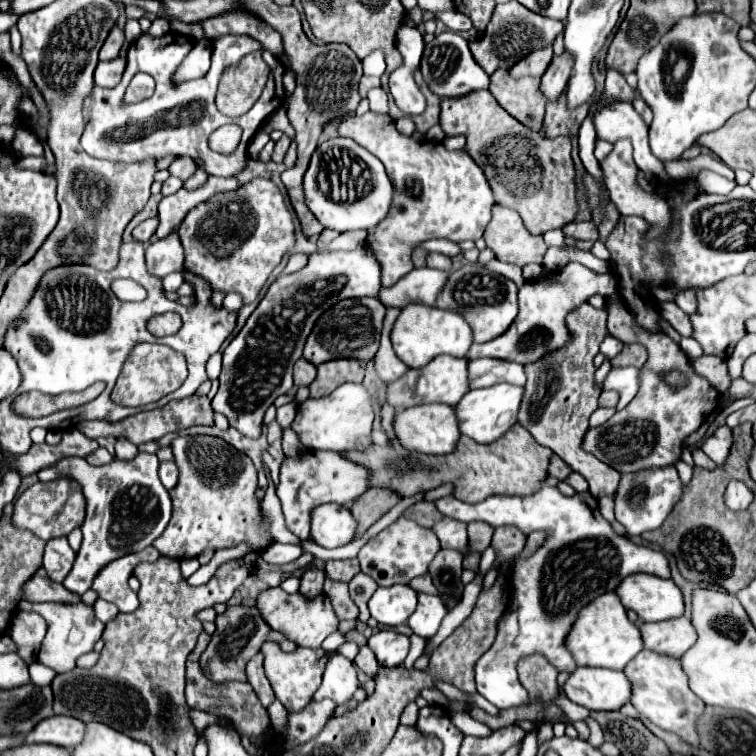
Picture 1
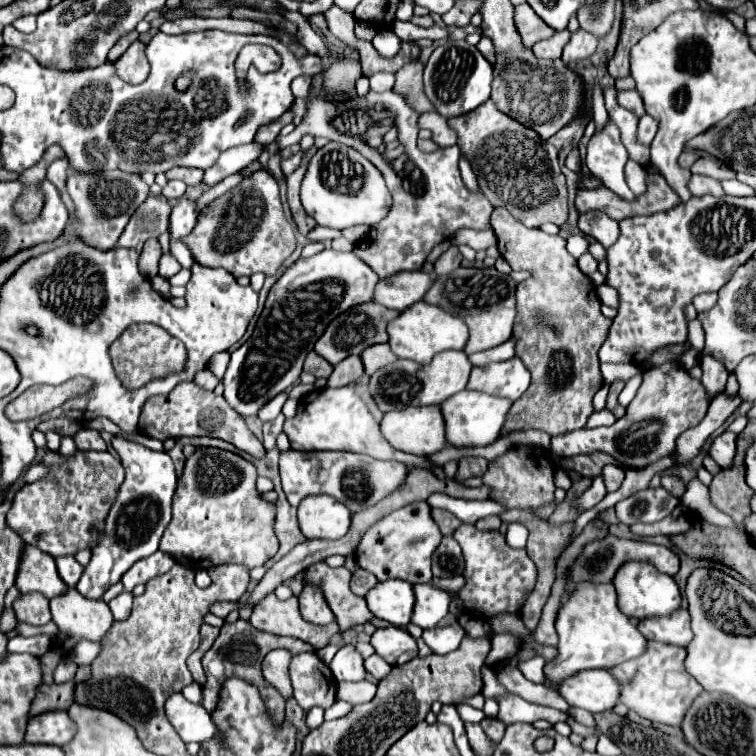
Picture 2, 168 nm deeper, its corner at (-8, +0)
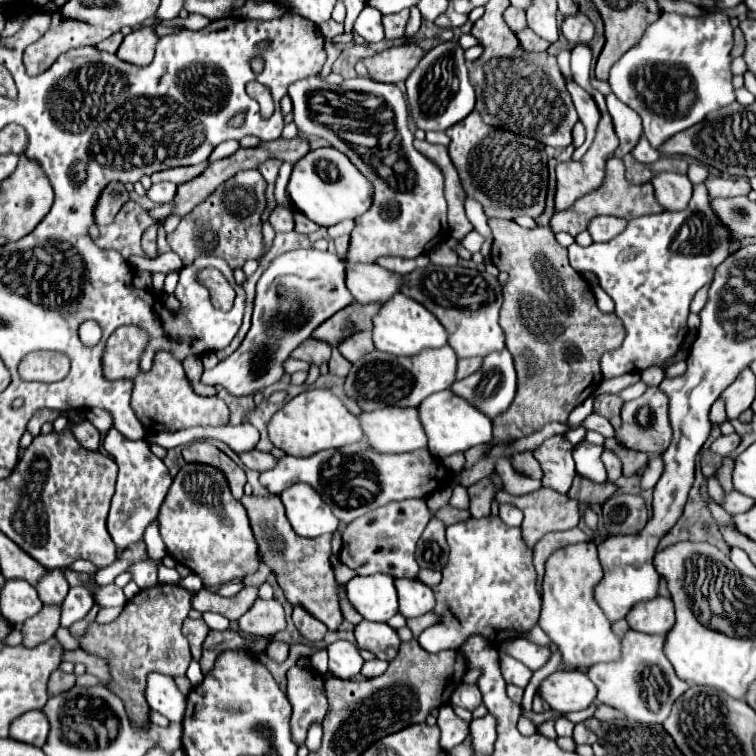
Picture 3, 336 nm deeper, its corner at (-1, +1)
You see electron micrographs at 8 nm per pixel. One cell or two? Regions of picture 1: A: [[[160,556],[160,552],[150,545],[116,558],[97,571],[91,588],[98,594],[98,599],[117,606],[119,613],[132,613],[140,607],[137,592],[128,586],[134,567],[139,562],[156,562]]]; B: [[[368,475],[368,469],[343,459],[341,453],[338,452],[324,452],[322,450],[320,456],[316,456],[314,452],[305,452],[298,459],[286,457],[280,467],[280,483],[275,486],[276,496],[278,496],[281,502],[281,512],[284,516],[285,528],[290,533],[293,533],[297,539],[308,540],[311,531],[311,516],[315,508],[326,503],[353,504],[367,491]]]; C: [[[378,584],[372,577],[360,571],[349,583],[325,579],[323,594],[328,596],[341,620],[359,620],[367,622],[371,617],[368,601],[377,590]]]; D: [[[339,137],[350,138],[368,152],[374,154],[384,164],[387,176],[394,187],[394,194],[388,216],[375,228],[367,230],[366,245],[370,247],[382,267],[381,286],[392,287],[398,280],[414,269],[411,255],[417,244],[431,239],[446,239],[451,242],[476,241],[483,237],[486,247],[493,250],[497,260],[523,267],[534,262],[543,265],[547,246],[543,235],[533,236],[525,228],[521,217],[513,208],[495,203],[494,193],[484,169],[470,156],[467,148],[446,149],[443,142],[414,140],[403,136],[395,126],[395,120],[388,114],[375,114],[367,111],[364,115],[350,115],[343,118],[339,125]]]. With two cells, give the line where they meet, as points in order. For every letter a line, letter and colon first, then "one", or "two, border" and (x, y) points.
A: one
B: one
C: two, border (348, 583), (348, 593), (358, 609), (357, 619)
D: two, border (494, 202), (490, 208), (489, 221), (482, 232), (483, 236)

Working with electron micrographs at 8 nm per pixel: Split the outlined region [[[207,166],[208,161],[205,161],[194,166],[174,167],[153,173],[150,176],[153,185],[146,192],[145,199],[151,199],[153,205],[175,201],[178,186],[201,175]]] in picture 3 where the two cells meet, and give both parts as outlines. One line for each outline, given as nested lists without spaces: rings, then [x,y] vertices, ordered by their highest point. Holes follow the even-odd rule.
[[[205,161],[204,163],[194,166],[174,167],[161,172],[156,172],[150,177],[153,184],[171,182],[179,186],[182,183],[188,183],[191,179],[195,179],[195,177],[201,175],[207,166],[208,161]]]
[[[160,182],[153,184],[146,192],[145,199],[153,201],[151,204],[166,204],[175,201],[178,185],[171,182]]]

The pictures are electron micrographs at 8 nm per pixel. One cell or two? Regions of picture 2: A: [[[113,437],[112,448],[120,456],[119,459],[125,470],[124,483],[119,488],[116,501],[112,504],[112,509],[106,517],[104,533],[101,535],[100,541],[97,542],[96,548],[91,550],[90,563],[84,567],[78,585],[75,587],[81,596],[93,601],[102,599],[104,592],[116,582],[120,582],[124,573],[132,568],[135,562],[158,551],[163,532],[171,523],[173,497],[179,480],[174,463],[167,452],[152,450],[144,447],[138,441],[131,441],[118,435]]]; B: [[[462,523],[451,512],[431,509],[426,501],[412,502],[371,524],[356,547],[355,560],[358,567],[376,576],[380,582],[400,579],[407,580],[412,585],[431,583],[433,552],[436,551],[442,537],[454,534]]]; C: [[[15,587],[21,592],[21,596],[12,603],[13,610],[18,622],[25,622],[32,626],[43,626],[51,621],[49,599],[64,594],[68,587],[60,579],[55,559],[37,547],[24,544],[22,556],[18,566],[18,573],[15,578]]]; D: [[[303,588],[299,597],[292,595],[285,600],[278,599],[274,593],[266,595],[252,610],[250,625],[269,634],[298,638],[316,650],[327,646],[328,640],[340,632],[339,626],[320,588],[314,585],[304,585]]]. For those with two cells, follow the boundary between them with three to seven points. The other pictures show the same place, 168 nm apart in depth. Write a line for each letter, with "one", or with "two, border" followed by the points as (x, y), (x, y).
A: one
B: two, border (431, 509), (430, 515), (443, 535)
C: two, border (21, 594), (39, 591), (48, 599)
D: two, border (298, 597), (298, 609), (306, 620), (316, 624), (326, 624), (334, 621)

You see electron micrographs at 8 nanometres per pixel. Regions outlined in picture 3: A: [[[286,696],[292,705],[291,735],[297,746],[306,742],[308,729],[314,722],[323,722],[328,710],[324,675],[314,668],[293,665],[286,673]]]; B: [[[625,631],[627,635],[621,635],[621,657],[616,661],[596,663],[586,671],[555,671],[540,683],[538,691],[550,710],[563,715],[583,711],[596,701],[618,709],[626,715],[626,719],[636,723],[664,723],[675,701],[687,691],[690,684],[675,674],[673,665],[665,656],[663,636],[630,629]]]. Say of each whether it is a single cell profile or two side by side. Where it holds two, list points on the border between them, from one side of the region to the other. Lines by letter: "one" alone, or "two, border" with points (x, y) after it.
A: one
B: two, border (586, 671), (586, 675), (597, 689), (595, 700)

